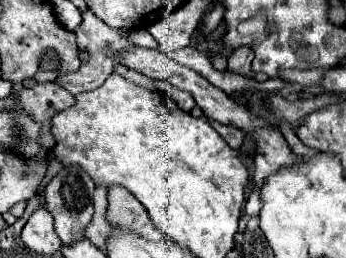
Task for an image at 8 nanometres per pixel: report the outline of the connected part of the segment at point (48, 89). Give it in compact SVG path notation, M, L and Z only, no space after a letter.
M37 83L33 89L19 93L19 103L39 123L43 123L43 145L51 149L55 139L49 133L49 121L57 111L69 109L75 103L75 97L57 83Z

